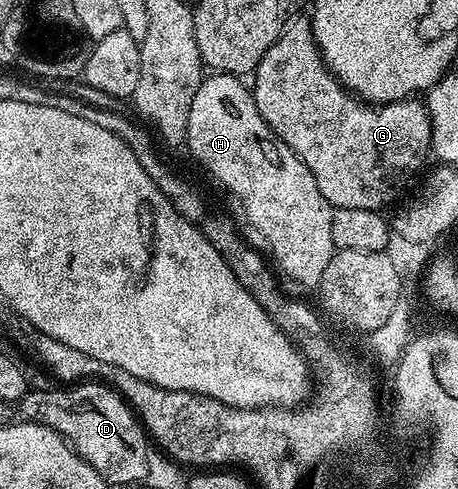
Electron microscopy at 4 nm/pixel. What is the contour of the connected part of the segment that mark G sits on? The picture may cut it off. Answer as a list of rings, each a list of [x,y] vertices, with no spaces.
[[[299,16],[288,21],[281,36],[261,56],[253,71],[253,93],[257,112],[273,128],[273,132],[293,153],[302,160],[305,168],[313,172],[321,196],[333,208],[369,208],[382,211],[403,189],[407,181],[418,172],[431,148],[431,117],[426,105],[418,97],[406,98],[404,102],[372,104],[355,97],[345,90],[331,74],[311,31],[311,23]]]

